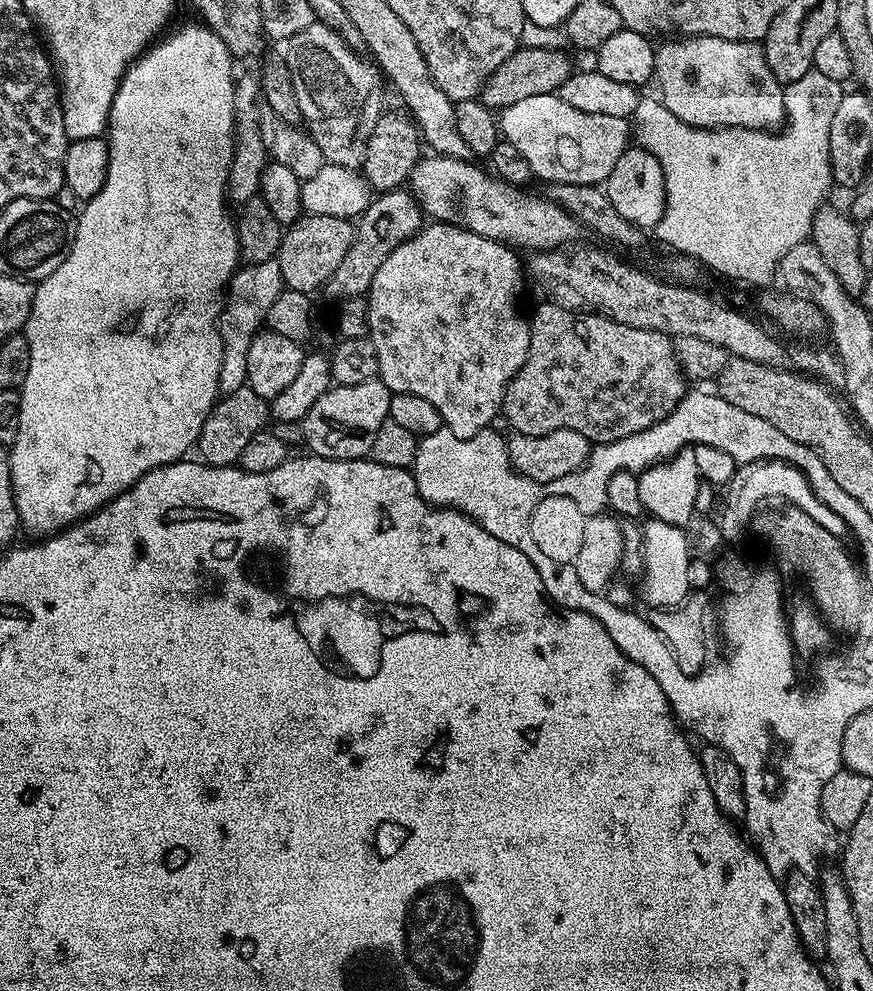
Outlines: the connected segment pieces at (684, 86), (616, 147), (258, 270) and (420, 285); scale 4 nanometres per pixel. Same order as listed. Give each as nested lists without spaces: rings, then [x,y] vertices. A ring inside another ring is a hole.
[[[693,36],[674,38],[659,45],[655,56],[655,70],[653,72],[655,83],[658,82],[660,93],[659,99],[662,104],[676,118],[680,118],[682,122],[686,122],[688,126],[698,128],[728,128],[728,127],[744,127],[744,128],[759,128],[765,130],[776,130],[785,123],[786,117],[784,114],[784,89],[785,85],[781,84],[778,78],[774,78],[774,74],[770,74],[770,66],[764,57],[763,47],[757,41],[743,41],[714,38],[713,36]]]
[[[538,94],[534,98],[525,98],[523,102],[514,102],[514,106],[506,106],[499,113],[498,127],[501,137],[518,146],[522,158],[530,162],[533,177],[548,184],[603,185],[610,170],[614,170],[618,158],[622,158],[622,154],[630,147],[630,124],[625,117],[586,114],[570,106],[570,102],[562,102],[558,94]]]
[[[274,258],[266,262],[247,264],[233,272],[226,289],[224,310],[218,321],[222,338],[222,366],[218,370],[221,393],[227,394],[247,385],[246,354],[250,354],[250,342],[254,342],[254,338],[265,327],[270,306],[274,306],[274,298],[278,298],[278,294],[284,289],[284,279]]]
[[[428,222],[406,242],[402,242],[402,246],[398,246],[398,250],[394,250],[394,254],[390,254],[386,262],[382,262],[382,266],[378,266],[378,274],[374,274],[374,282],[366,293],[368,336],[374,342],[374,350],[378,350],[378,378],[394,394],[418,394],[418,398],[426,398],[426,402],[430,402],[430,406],[438,410],[441,425],[458,438],[474,438],[474,434],[493,423],[491,420],[495,416],[501,415],[508,383],[514,378],[514,374],[518,374],[522,362],[526,362],[526,350],[530,350],[530,320],[527,315],[520,313],[520,295],[524,292],[526,272],[522,267],[522,260],[515,254],[517,255],[509,245],[486,238],[482,234],[474,234],[456,224]]]

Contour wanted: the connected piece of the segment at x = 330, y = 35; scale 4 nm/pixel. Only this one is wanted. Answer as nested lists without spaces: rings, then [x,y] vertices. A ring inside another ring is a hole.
[[[319,22],[290,37],[286,48],[286,63],[308,135],[314,138],[327,163],[359,169],[368,132],[374,130],[374,122],[385,107],[382,76],[375,63],[360,57],[357,49]]]

